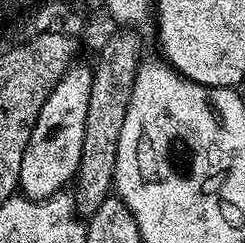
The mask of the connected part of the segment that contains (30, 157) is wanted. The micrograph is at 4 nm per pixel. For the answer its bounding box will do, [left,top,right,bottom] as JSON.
[19,63,93,201]

